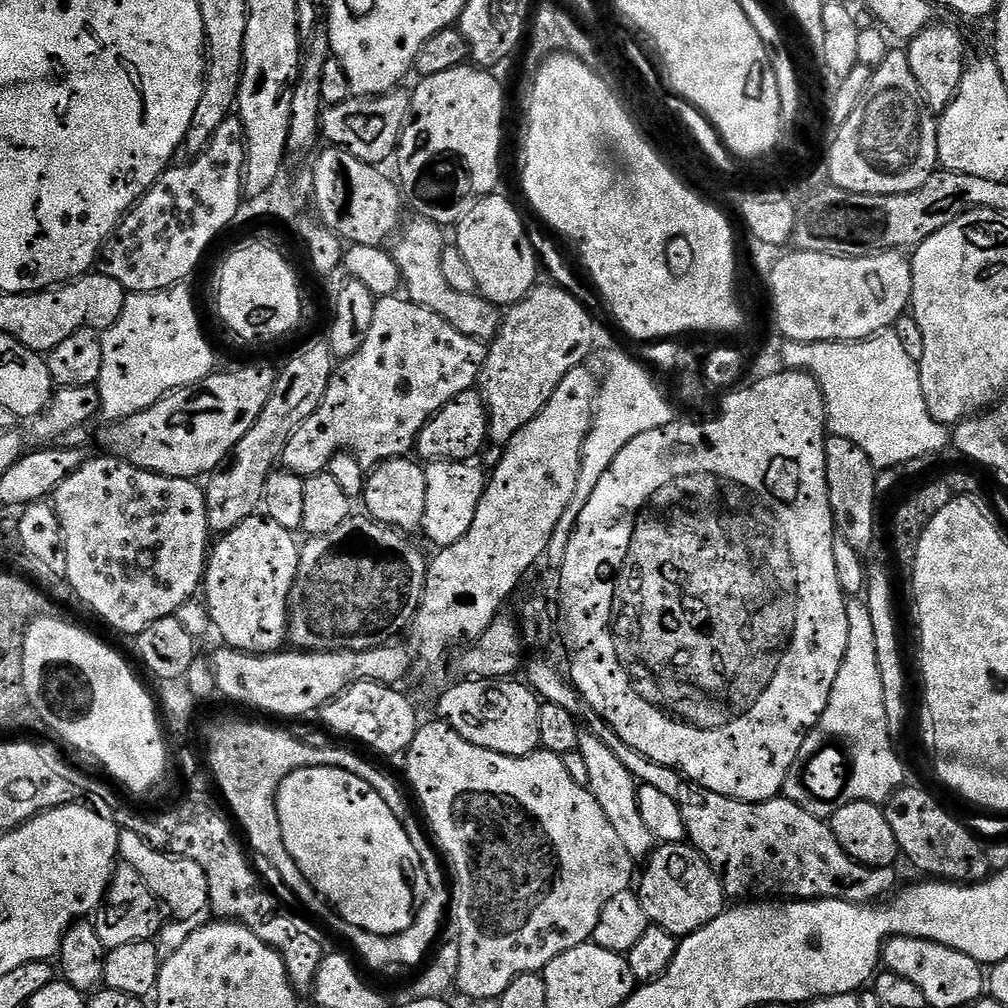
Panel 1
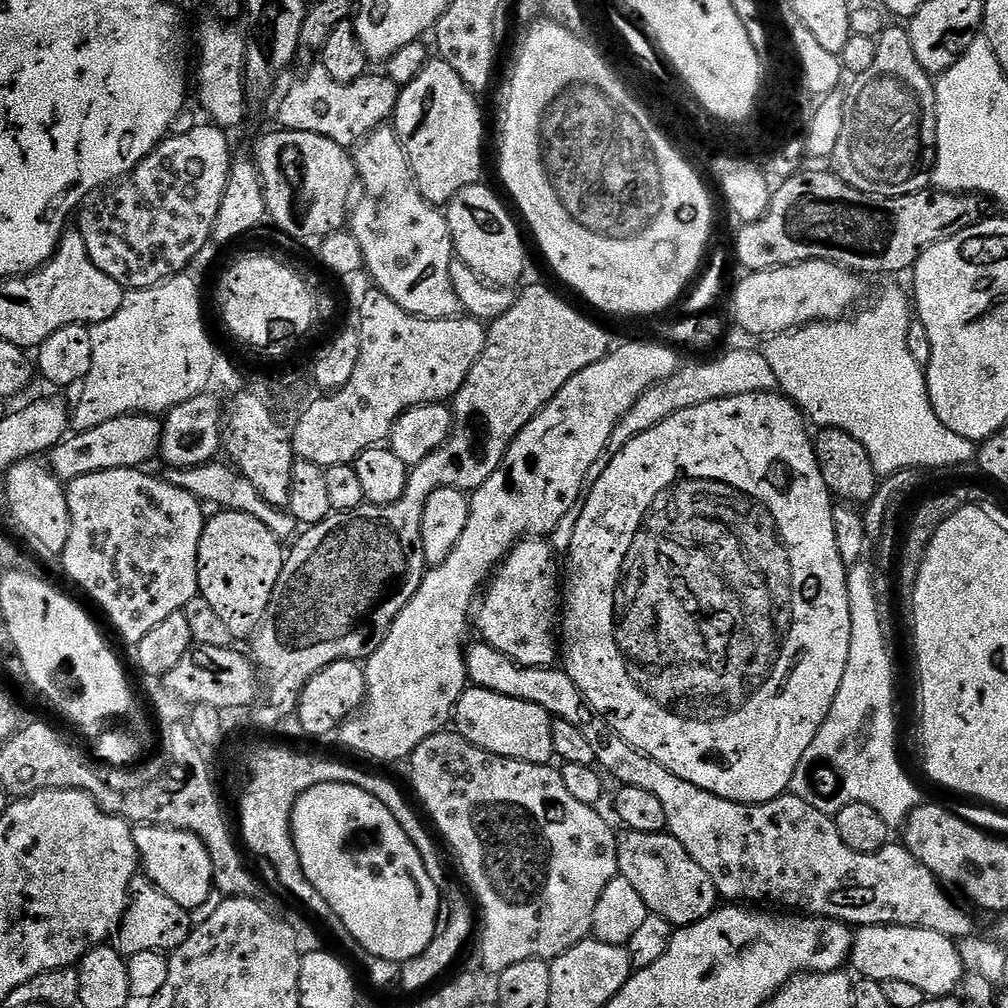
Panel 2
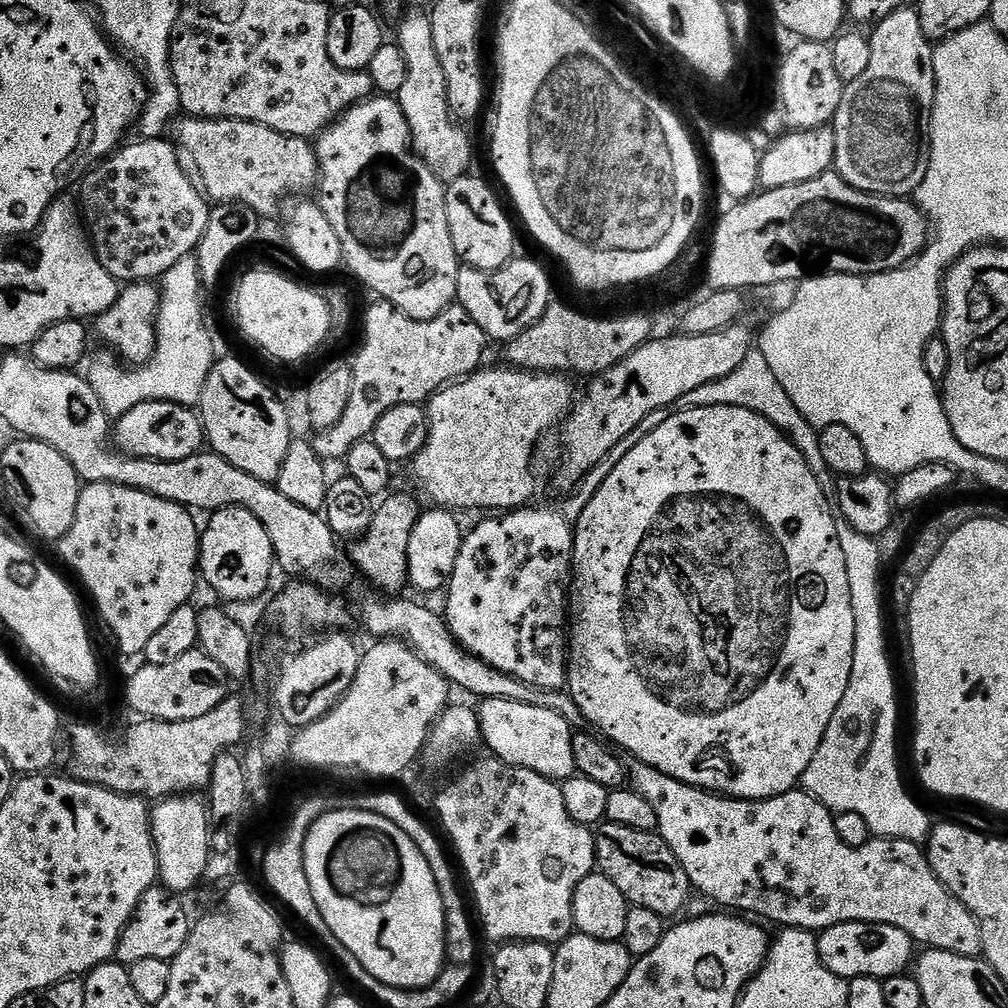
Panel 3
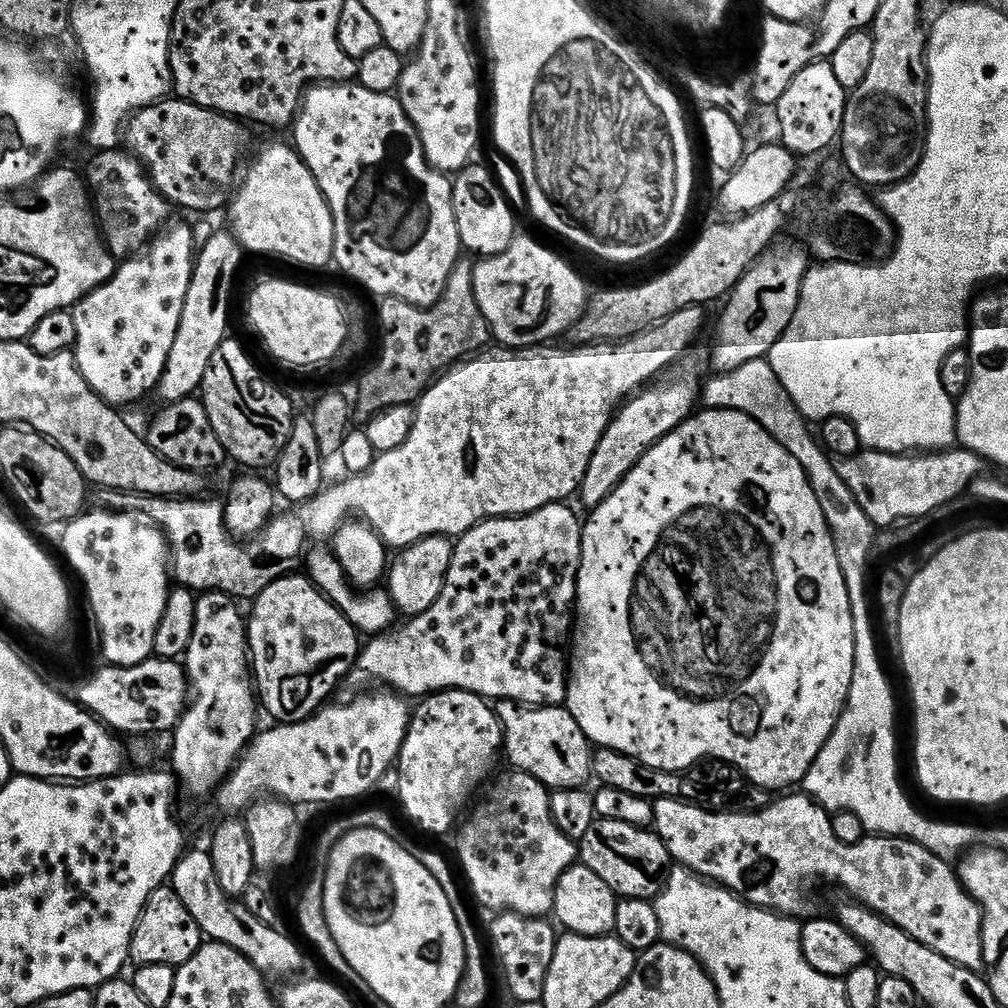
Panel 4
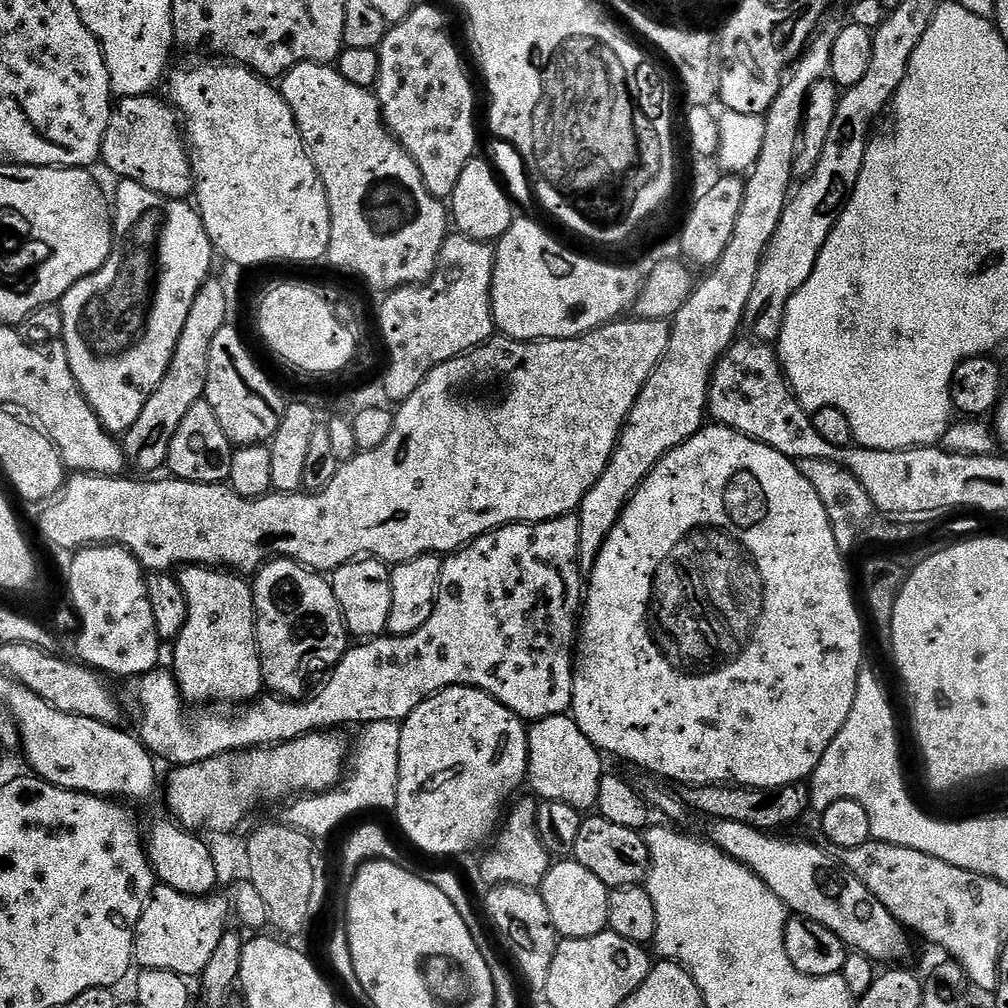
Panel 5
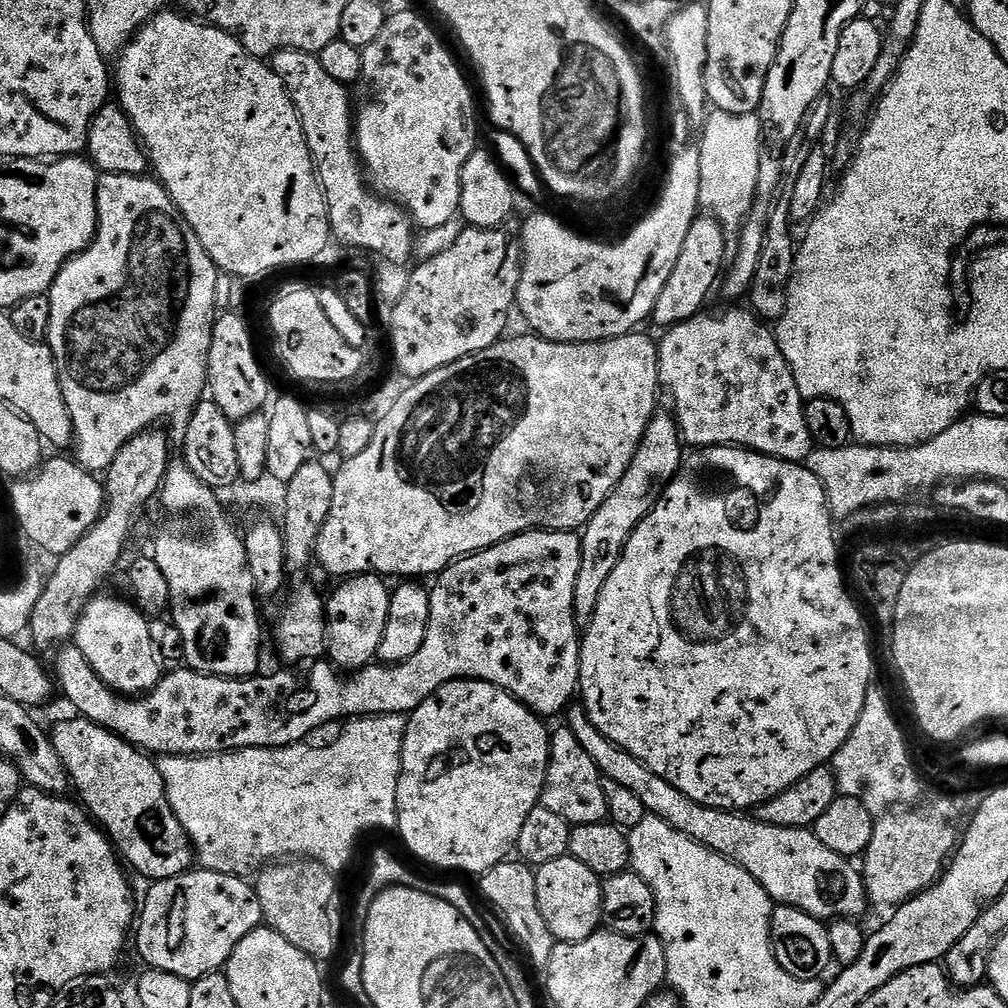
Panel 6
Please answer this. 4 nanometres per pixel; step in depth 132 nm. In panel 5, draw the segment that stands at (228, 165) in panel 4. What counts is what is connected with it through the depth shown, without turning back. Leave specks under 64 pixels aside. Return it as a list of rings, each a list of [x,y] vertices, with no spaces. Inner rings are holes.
[[[155,95],[126,96],[113,107],[110,126],[106,126],[106,134],[102,138],[100,160],[120,180],[138,182],[138,186],[146,186],[159,196],[168,196],[172,200],[184,200],[194,192],[192,175],[192,157],[188,151],[186,137],[182,131],[182,121],[171,103],[163,99],[155,100]]]

